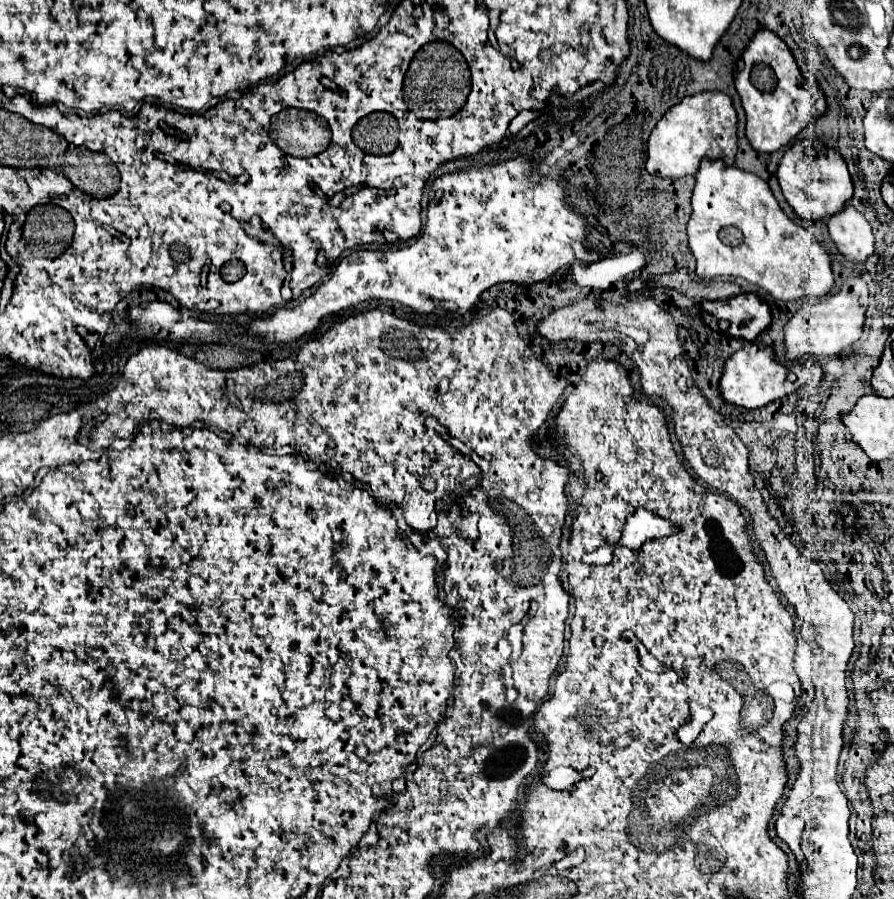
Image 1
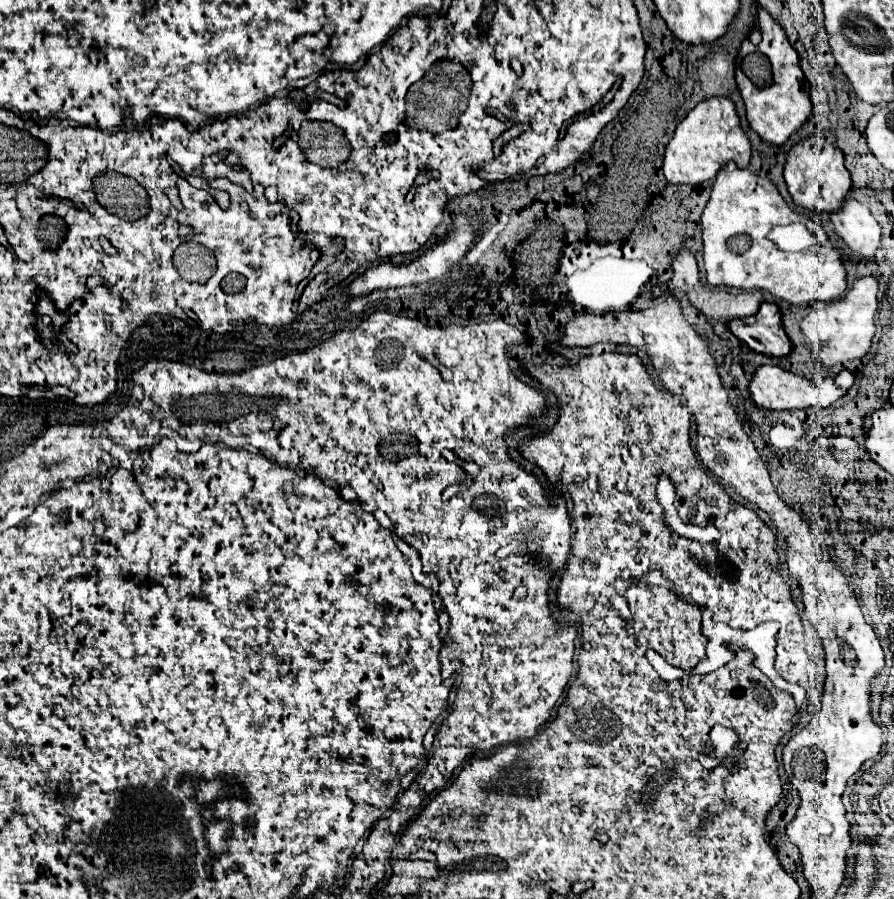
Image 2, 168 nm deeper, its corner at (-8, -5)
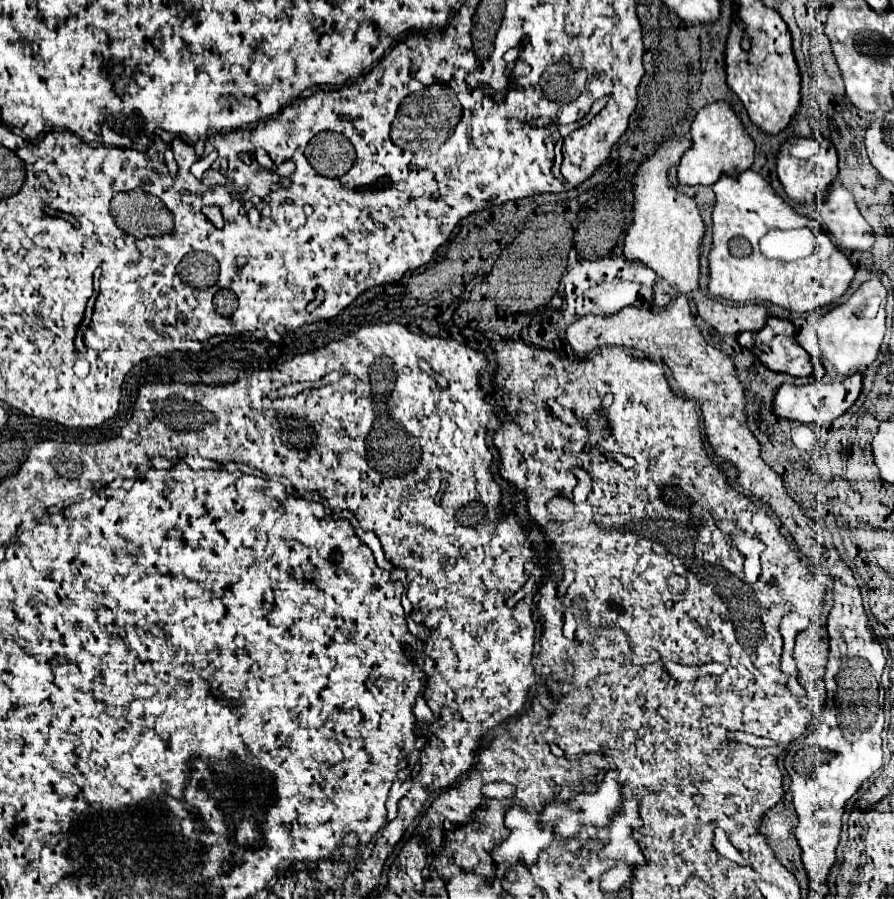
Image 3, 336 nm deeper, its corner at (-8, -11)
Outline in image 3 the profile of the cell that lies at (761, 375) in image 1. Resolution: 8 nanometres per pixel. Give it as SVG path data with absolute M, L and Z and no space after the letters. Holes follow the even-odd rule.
M860 374L848 376L842 382L832 382L832 384L826 384L826 382L812 382L806 386L782 384L782 386L778 386L778 390L772 398L772 410L776 416L788 418L788 420L798 420L798 422L806 422L806 424L824 424L824 422L832 422L834 418L844 414L854 404L860 390L862 390ZM840 396L846 396L846 398L840 398Z

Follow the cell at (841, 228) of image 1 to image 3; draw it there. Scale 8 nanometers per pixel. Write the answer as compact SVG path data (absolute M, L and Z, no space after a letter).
M834 182L826 200L820 206L822 222L832 238L850 250L870 250L874 246L874 232L860 214L852 194Z

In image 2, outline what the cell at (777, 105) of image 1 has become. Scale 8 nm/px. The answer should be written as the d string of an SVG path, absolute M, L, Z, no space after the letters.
M758 6L758 22L760 28L764 32L760 46L750 46L746 44L746 48L742 50L742 54L738 54L738 60L750 52L750 50L760 50L764 56L768 56L770 66L772 66L772 82L766 88L758 88L756 84L752 84L746 74L740 70L740 66L736 68L736 82L738 82L738 90L744 98L746 104L746 116L750 122L750 128L754 132L758 132L758 136L774 146L780 146L788 140L788 136L792 132L796 132L812 114L812 102L810 102L810 84L804 76L804 72L800 70L798 64L798 54L792 48L792 44L786 38L784 28L762 8Z

